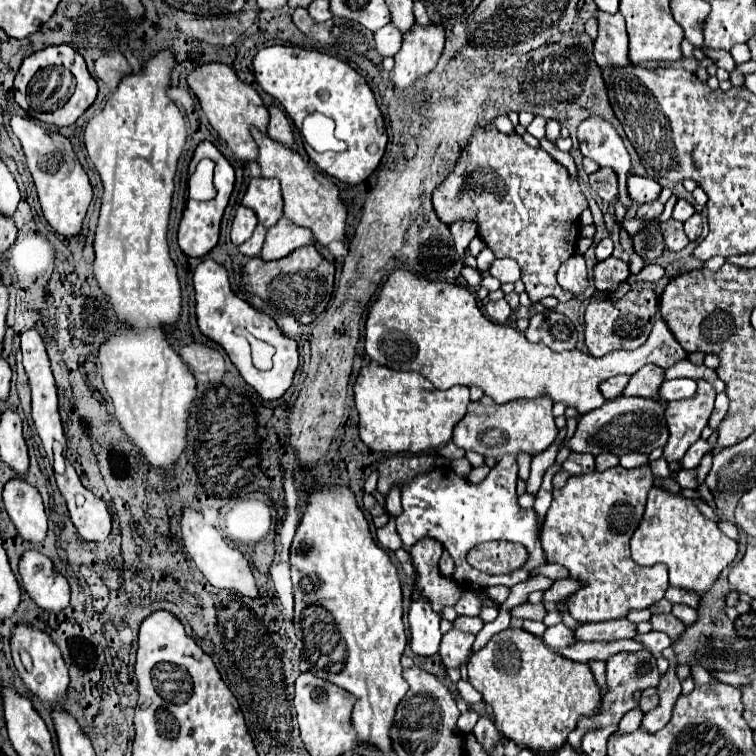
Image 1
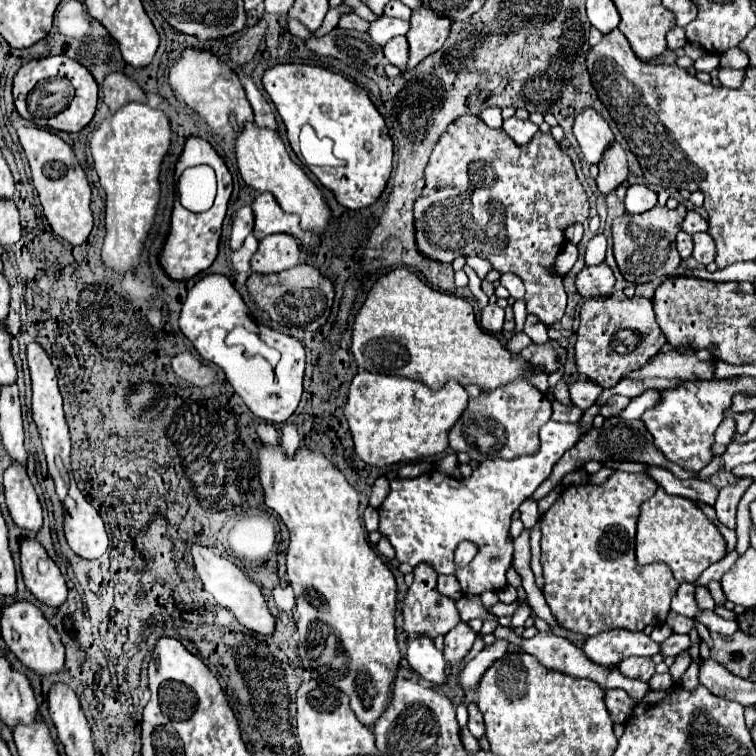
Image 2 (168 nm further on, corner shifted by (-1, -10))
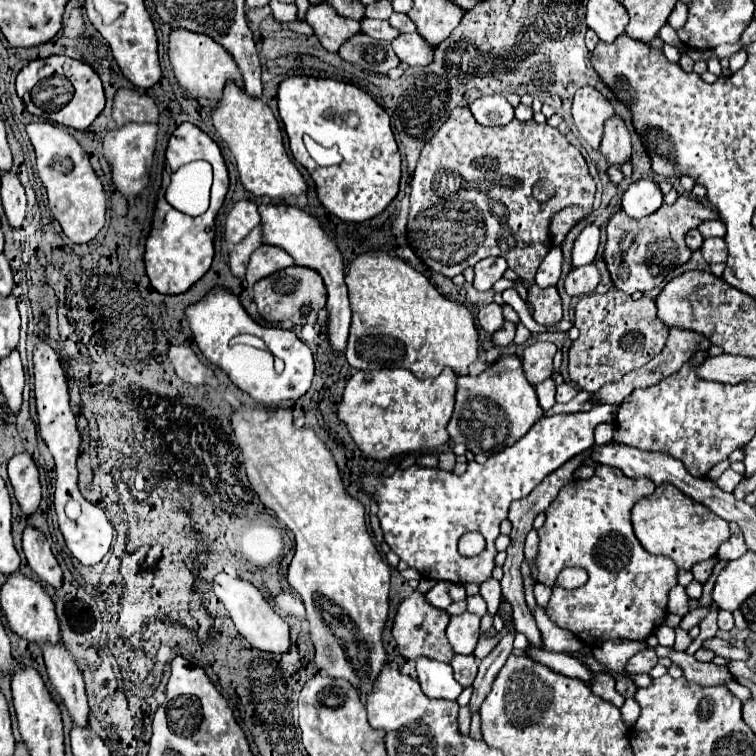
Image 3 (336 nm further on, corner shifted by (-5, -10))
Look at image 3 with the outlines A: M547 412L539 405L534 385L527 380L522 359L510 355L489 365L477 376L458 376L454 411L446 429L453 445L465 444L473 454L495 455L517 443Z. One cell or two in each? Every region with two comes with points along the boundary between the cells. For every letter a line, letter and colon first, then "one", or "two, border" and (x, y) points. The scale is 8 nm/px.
A: one

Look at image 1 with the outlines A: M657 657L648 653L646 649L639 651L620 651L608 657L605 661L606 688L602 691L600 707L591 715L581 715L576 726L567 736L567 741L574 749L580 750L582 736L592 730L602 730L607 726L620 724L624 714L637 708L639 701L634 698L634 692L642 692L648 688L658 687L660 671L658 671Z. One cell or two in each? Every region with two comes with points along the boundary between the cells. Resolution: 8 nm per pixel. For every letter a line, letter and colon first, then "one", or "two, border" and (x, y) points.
A: one

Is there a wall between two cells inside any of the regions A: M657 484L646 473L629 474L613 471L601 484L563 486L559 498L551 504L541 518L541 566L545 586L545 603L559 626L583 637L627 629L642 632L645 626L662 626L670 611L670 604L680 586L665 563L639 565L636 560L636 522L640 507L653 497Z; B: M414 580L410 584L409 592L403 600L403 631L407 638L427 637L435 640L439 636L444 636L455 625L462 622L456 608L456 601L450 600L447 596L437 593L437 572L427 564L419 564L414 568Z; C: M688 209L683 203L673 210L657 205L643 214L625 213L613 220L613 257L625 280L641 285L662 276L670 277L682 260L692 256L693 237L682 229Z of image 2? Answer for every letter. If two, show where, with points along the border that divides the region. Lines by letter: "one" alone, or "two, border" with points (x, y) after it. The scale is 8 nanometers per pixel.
A: one
B: one
C: two, border (682, 229), (675, 236), (676, 249), (682, 259)

